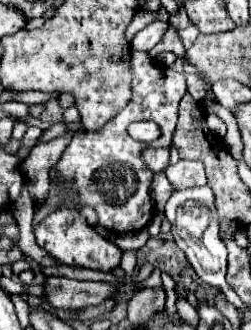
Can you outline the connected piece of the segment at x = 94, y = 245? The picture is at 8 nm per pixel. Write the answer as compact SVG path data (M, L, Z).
M56 209L52 215L48 215L38 227L36 227L36 243L46 249L52 257L56 257L62 265L78 265L78 267L90 267L98 271L112 271L120 265L122 251L108 239L100 237L80 215L76 209Z

